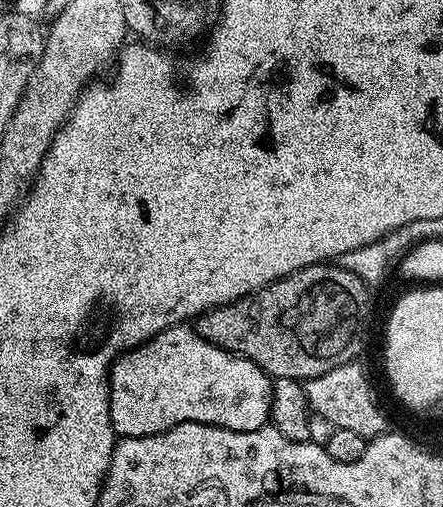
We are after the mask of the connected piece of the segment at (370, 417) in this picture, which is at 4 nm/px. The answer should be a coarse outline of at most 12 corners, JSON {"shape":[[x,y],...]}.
{"shape":[[360,362],[305,383],[314,415],[366,441],[385,415]]}

